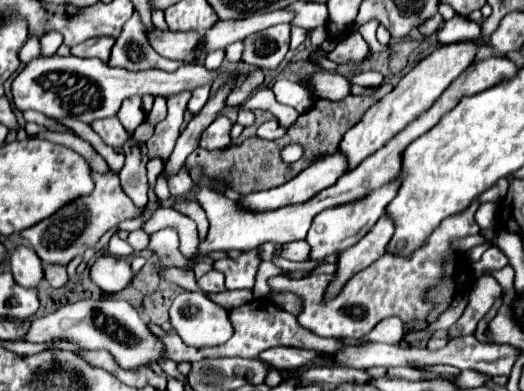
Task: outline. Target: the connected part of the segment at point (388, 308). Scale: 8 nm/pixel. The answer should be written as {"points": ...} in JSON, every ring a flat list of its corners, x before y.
{"points":[[472,203,468,209,450,215,444,219,426,239,426,243,416,249,412,255,392,255,386,253,382,255,376,263,366,267,364,271,352,275,346,285,340,289,340,293,334,299,324,299,324,293,328,285,334,281,332,275,310,275,306,279,294,281,294,293,302,295,306,315,308,315,308,325,306,329,314,331,320,337,332,337,332,335,360,335,372,331,382,319,386,317,400,317,404,325,416,319,416,321,426,322,428,316,428,303,424,303,424,291,436,283,436,265,440,263,442,255,450,249,448,243,454,237,466,237,478,235,480,227,474,221,474,213,480,203]]}

